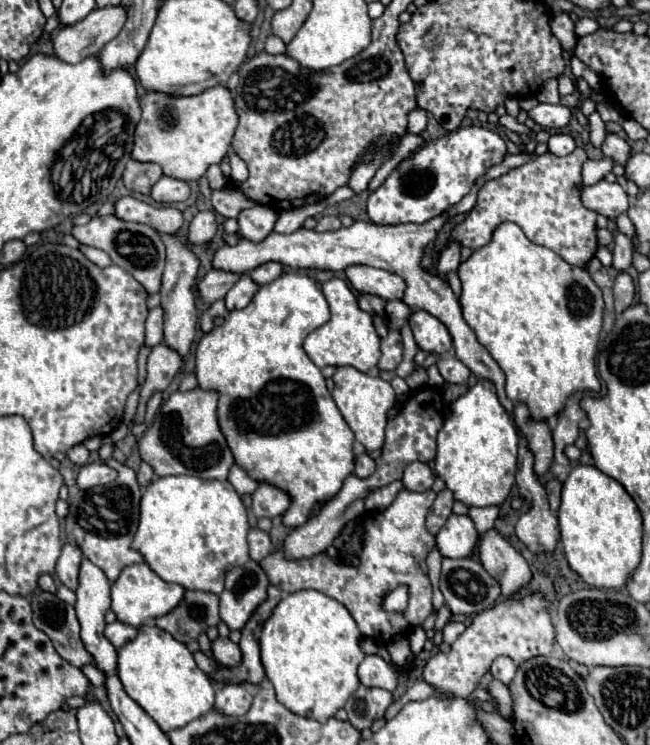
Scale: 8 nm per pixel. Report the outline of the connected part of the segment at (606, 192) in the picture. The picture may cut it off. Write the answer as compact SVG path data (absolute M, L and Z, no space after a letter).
M600 181L596 185L582 185L580 199L584 207L608 217L616 219L620 213L628 209L628 195L618 183Z

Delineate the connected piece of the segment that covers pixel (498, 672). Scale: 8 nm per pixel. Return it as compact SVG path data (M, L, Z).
M498 657L498 659L492 663L490 673L492 673L494 679L502 681L504 685L510 685L510 681L514 679L516 669L518 669L518 667L512 663L512 659L508 659L508 657Z

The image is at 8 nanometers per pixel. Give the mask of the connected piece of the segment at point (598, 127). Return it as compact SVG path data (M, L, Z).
M592 113L588 121L590 121L590 141L592 141L592 145L594 145L596 149L600 149L602 143L604 143L604 139L606 139L606 127L604 127L604 121L600 119L598 113Z

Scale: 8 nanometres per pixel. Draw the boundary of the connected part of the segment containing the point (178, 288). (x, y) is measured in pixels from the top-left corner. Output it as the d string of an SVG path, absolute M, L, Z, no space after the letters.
M162 235L164 243L166 243L166 269L162 275L162 309L164 309L164 345L170 347L172 351L176 351L180 357L186 357L190 351L190 345L194 341L196 335L196 305L194 305L194 293L192 293L192 285L196 281L196 273L198 273L198 259L194 257L194 253L190 251L190 247L186 243L182 243L176 235Z

